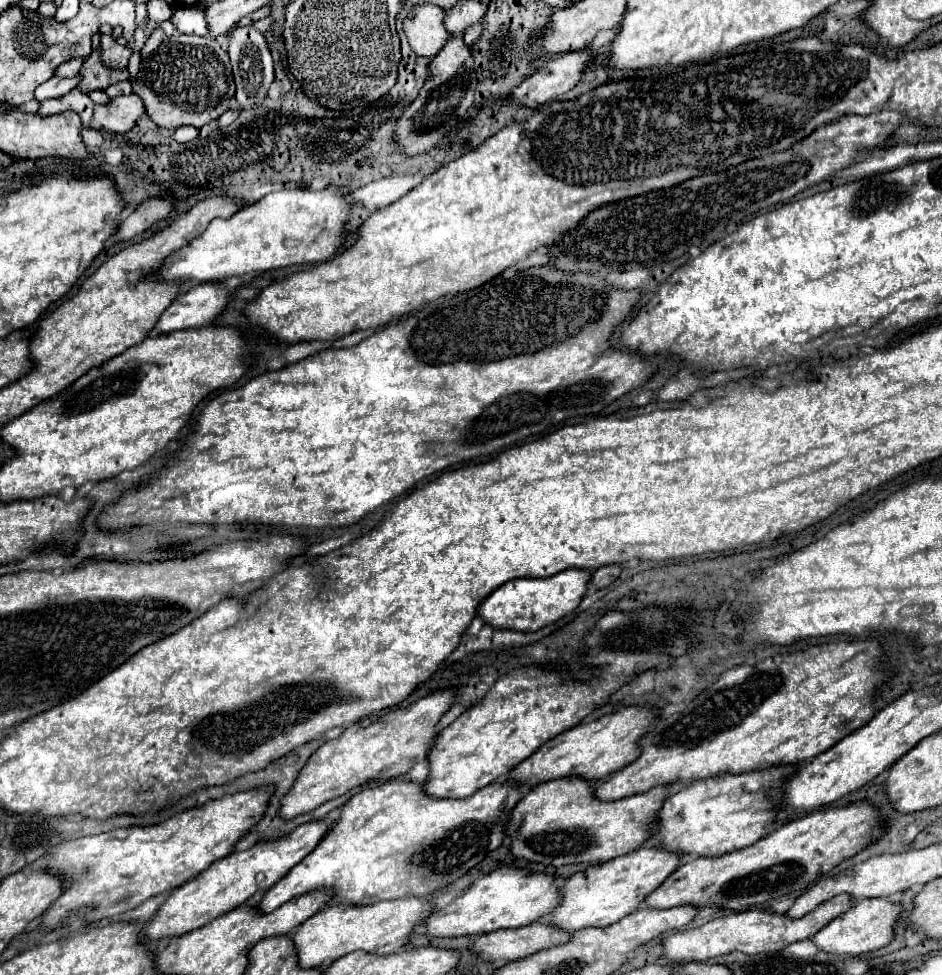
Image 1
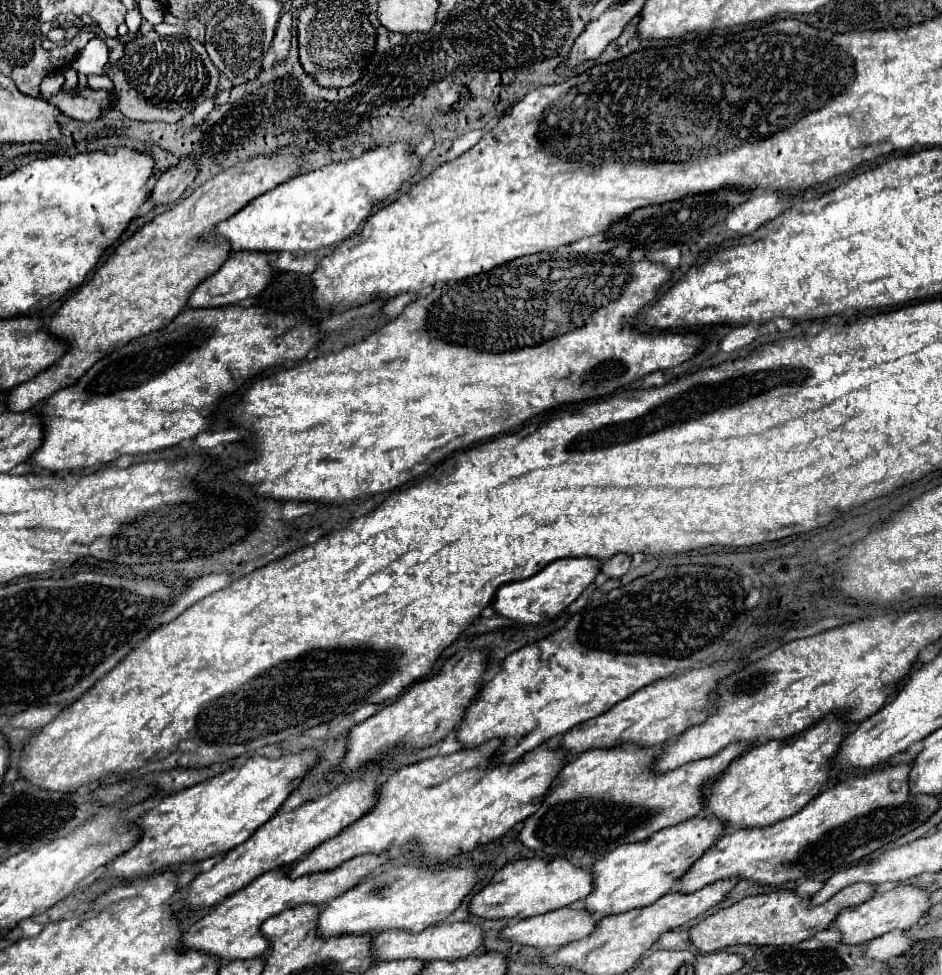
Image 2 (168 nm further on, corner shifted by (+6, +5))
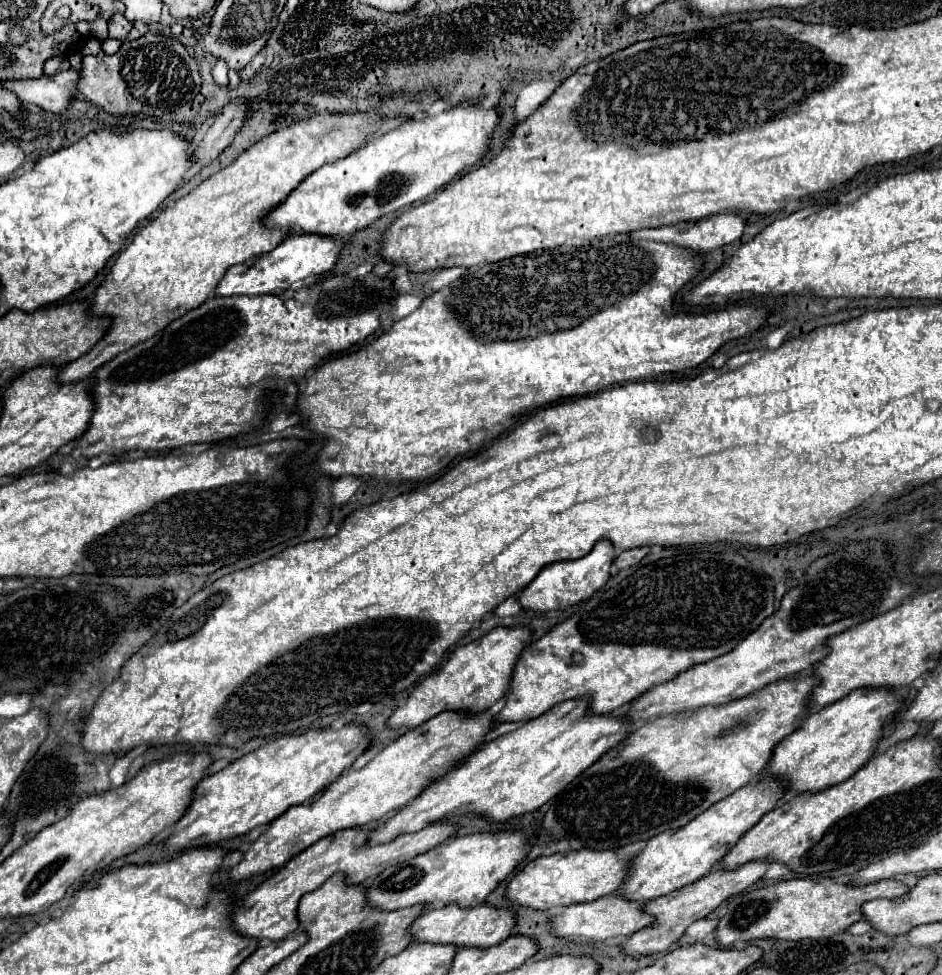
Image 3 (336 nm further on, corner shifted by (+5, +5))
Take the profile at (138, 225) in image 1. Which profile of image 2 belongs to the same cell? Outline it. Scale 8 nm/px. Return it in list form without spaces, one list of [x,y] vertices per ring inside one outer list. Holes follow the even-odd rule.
[[[185,159],[173,169],[161,173],[149,195],[149,201],[153,203],[153,207],[161,207],[177,201],[185,193],[185,189],[193,183],[197,169],[199,167],[191,159]]]

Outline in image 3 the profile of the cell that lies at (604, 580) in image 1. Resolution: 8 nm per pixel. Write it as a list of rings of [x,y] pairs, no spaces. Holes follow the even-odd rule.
[[[636,547],[636,549],[628,549],[628,551],[622,551],[616,559],[614,559],[614,565],[618,569],[626,569],[626,567],[632,567],[636,563],[640,563],[644,559],[644,555],[650,551],[650,547]]]

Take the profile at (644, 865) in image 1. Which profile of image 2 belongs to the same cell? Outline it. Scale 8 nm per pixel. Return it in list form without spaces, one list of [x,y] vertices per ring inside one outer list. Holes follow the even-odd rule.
[[[693,817],[675,827],[665,827],[645,841],[621,845],[593,863],[593,891],[585,897],[585,909],[595,917],[625,913],[637,907],[651,905],[661,895],[669,893],[679,879],[723,833],[717,819]]]

